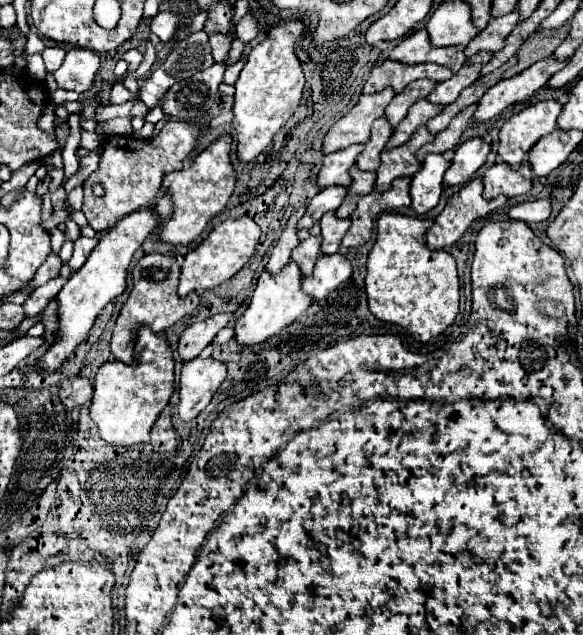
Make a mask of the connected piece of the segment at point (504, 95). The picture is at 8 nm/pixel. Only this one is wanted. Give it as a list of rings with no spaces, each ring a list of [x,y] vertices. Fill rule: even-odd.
[[[549,56],[549,58],[543,58],[543,60],[535,62],[527,70],[523,70],[519,76],[513,76],[509,80],[499,80],[479,100],[475,116],[473,116],[473,124],[487,122],[493,116],[501,114],[507,106],[529,100],[565,64],[567,64],[567,60],[557,60],[555,56]]]

